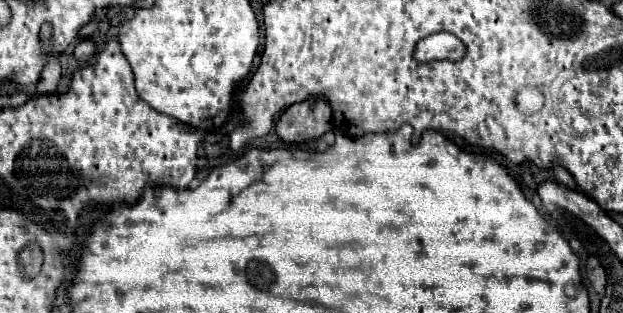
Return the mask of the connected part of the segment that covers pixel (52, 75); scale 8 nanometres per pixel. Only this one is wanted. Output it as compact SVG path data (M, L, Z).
M53 57L43 73L41 73L41 79L37 83L37 93L55 93L57 89L57 83L59 83L59 77L61 77L61 67L59 67L59 57Z

